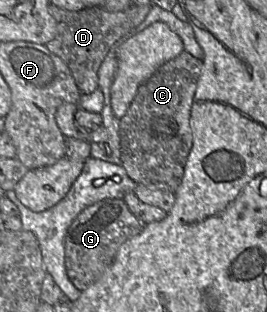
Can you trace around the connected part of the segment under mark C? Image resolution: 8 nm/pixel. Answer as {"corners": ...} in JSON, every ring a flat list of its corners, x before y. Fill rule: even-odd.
{"corners":[[185,50,165,62,138,87,128,111,119,119,121,165,134,182,154,189,176,192,193,144,190,113,202,65,202,59,195,58]]}

